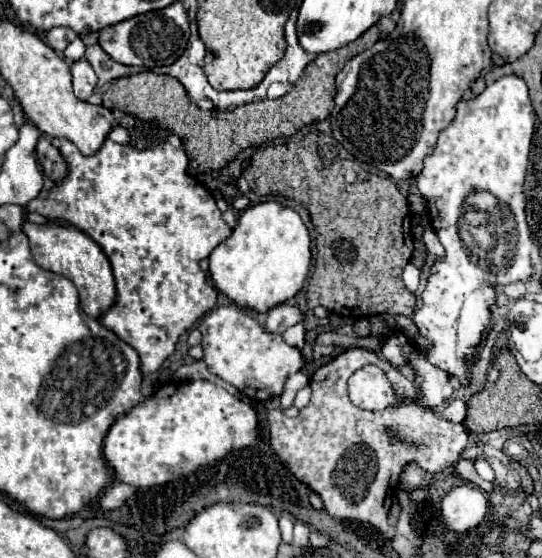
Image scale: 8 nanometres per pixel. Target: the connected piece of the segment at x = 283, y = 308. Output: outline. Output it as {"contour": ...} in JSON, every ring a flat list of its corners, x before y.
{"contour":[[282,303,282,305,268,311,264,329,268,329,270,333,284,333,288,327,292,327,300,321,302,321,302,311,296,305]]}

